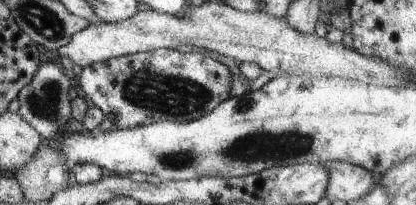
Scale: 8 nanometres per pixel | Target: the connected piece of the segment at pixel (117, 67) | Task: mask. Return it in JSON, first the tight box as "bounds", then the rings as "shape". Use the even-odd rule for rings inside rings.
{"bounds":[77,48,233,130],"shape":[[[160,48],[95,62],[85,66],[78,77],[77,88],[80,95],[99,108],[105,115],[105,119],[112,123],[113,128],[125,130],[135,126],[147,126],[155,121],[183,124],[209,114],[221,102],[231,97],[233,75],[226,65],[199,52],[182,53],[176,49]]]}

